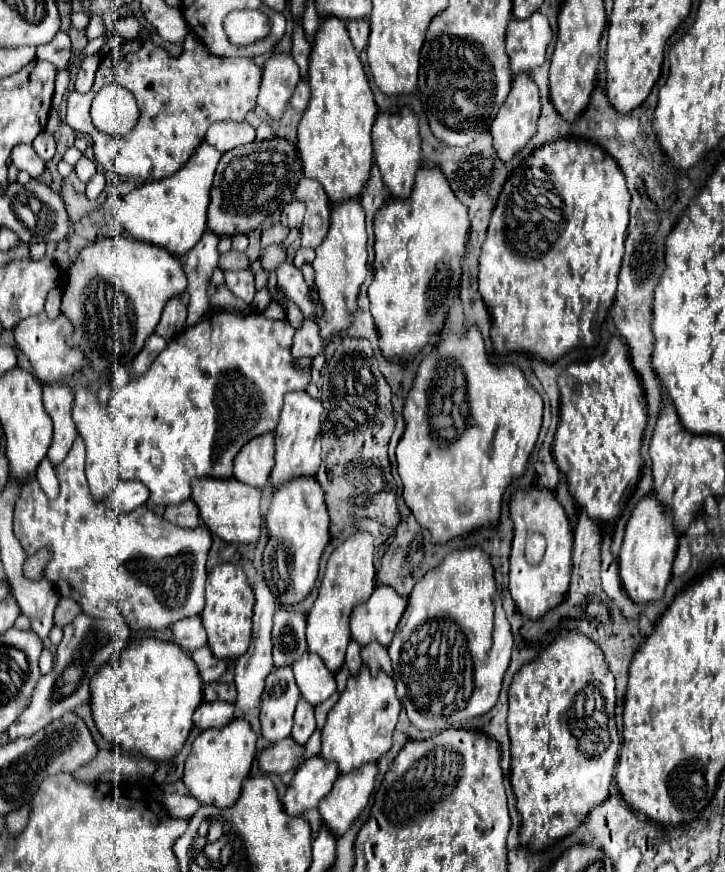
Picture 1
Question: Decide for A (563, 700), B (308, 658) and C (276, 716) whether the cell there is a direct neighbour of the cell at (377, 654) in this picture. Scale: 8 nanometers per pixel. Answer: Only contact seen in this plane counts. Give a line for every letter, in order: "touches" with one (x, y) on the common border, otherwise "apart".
A: apart
B: apart
C: apart

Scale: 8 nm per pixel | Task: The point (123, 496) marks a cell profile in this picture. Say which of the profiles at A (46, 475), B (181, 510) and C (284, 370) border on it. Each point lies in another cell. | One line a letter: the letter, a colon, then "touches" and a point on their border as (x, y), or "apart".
A: apart
B: apart
C: touches (143, 485)

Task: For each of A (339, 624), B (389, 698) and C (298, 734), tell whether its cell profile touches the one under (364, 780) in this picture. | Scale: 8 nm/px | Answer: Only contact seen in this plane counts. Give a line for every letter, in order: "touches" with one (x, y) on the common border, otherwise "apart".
A: apart
B: touches (357, 767)
C: apart

